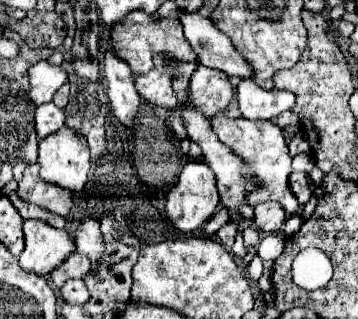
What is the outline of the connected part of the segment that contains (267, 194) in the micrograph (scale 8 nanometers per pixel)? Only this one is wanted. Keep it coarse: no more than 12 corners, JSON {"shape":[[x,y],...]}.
{"shape":[[211,118],[215,134],[249,164],[261,188],[249,204],[275,200],[297,212],[291,156],[273,122]]}

